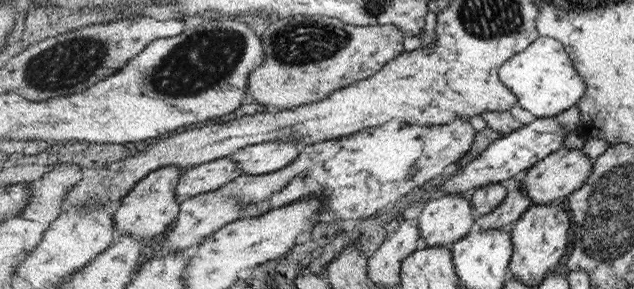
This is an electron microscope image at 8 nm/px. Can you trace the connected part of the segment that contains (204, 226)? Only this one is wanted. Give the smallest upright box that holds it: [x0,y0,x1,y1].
[163,139,341,252]

